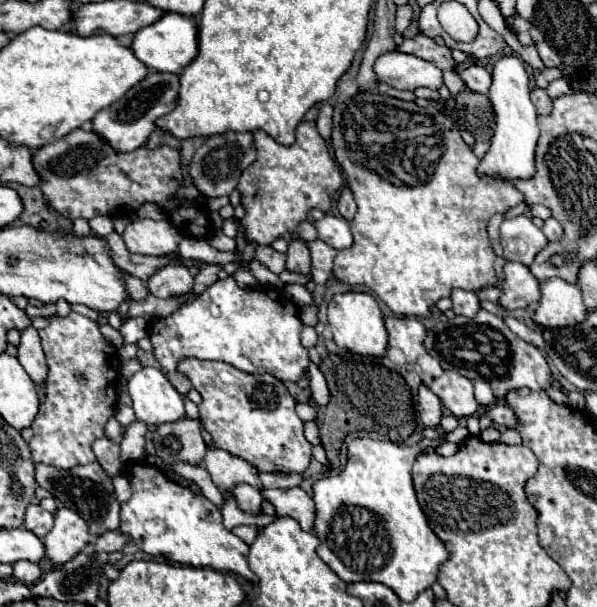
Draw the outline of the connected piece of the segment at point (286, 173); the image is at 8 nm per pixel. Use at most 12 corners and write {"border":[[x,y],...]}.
{"border":[[301,121],[263,131],[237,185],[245,241],[271,245],[329,211],[341,167]]}

